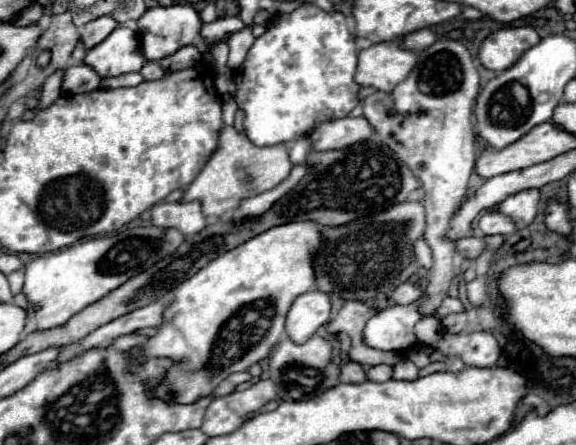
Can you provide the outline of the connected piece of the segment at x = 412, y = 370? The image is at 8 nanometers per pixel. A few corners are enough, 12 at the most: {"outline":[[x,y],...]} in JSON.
{"outline":[[402,359],[394,365],[392,379],[414,381],[420,369]]}

